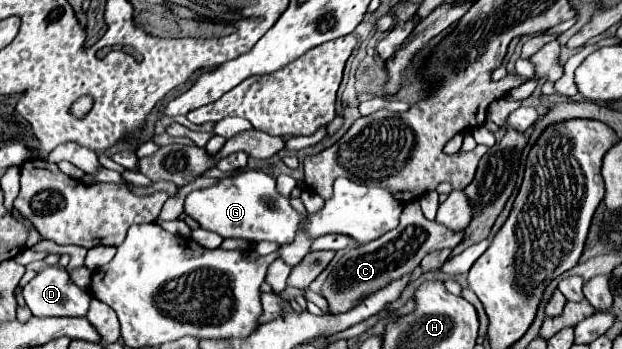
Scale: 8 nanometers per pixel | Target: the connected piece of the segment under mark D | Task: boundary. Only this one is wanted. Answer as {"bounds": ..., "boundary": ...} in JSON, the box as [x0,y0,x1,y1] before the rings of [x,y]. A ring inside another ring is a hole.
{"bounds":[22,266,90,318],"boundary":[[[48,266],[22,288],[22,296],[38,318],[50,316],[86,316],[90,294],[78,288],[68,272],[58,266]]]}

